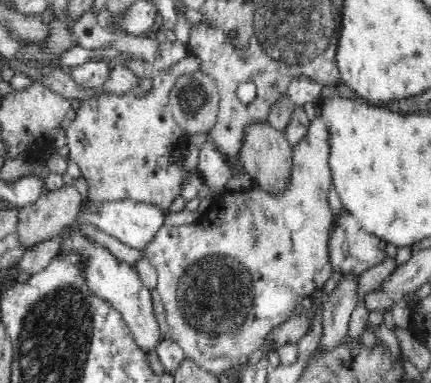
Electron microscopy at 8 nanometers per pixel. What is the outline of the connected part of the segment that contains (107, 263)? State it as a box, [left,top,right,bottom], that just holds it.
[58,226,161,353]

